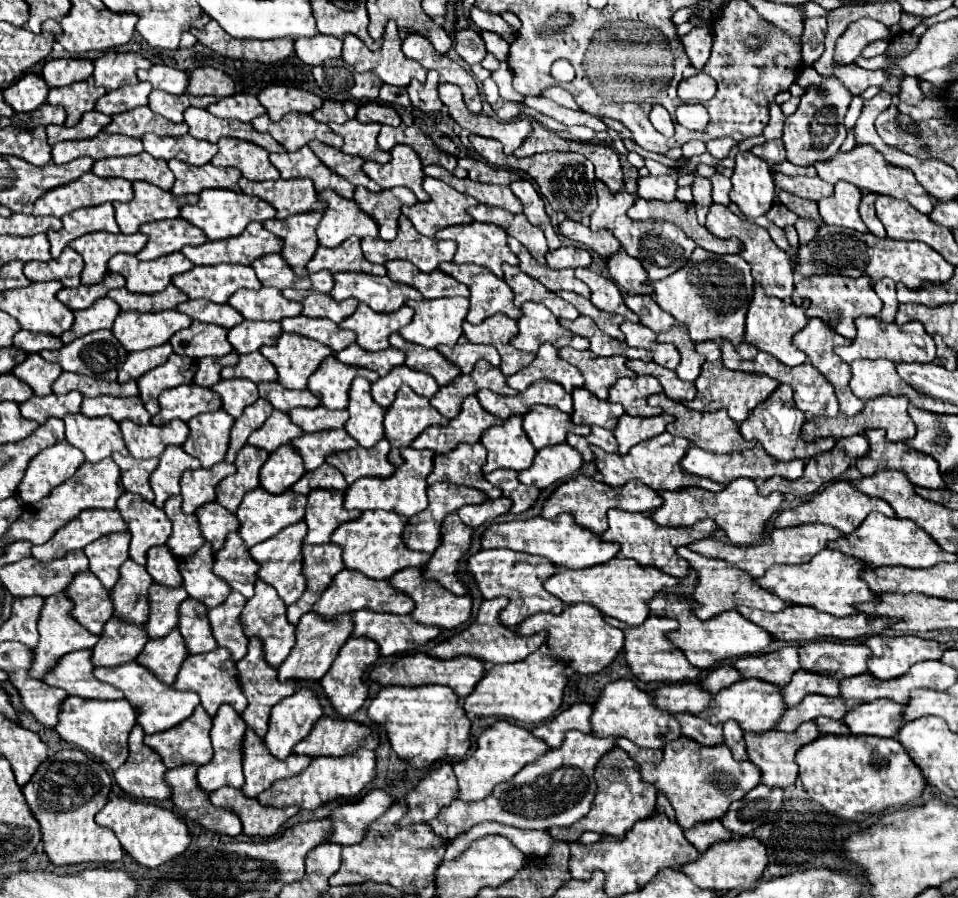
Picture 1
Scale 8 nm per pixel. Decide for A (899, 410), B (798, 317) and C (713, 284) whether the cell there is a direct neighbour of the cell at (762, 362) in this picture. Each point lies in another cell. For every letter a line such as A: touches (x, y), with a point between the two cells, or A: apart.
A: touches (825, 417)
B: touches (780, 361)
C: touches (738, 352)

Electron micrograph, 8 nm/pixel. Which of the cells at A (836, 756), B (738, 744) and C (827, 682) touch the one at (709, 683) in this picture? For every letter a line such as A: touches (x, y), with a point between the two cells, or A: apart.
A: apart
B: apart
C: apart

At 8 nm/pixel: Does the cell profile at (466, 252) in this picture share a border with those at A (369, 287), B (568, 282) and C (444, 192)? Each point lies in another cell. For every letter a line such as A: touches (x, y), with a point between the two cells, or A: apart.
A: apart
B: touches (512, 251)
C: touches (453, 225)

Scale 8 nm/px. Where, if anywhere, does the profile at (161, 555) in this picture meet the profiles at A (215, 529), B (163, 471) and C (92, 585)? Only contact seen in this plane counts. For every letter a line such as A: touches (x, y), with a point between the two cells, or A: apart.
A: apart
B: apart
C: apart

